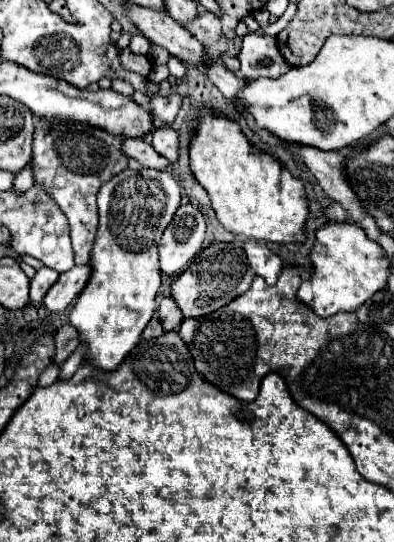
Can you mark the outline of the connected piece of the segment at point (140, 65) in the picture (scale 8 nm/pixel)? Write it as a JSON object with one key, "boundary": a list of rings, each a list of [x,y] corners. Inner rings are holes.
{"boundary":[[[129,49],[121,51],[121,65],[127,67],[127,71],[135,71],[139,75],[147,75],[151,71],[151,61],[145,55],[133,55]]]}

